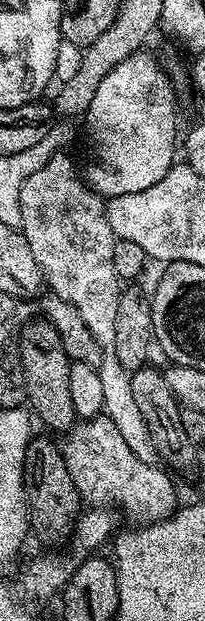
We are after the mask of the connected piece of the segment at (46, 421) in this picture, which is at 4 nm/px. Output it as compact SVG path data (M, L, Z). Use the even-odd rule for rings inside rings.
M48 320L42 322L27 321L18 336L20 364L23 366L26 399L33 417L38 418L50 430L65 432L75 425L76 415L72 408L72 395L68 389L70 357L66 355L60 332ZM34 409L34 410L33 410ZM38 417L38 418L37 418Z

